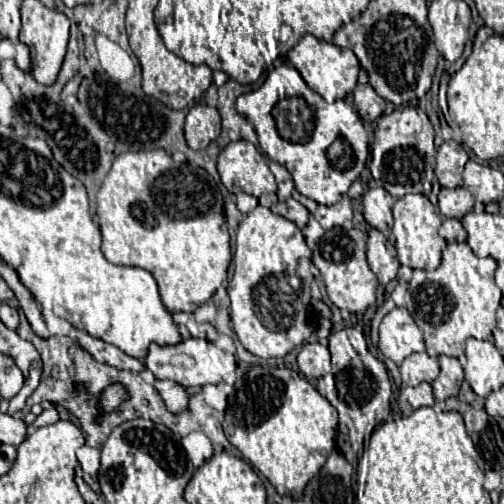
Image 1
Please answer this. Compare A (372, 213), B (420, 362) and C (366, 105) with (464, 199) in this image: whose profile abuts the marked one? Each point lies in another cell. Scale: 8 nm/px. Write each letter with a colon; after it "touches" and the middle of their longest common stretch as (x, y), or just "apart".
A: apart
B: apart
C: apart

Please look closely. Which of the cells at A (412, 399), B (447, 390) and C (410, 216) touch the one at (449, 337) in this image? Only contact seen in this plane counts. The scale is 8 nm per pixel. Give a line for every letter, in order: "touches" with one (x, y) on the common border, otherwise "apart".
A: apart
B: touches (449, 356)
C: touches (427, 270)

